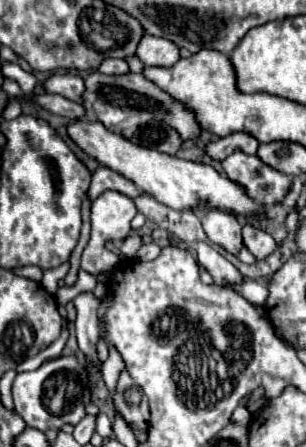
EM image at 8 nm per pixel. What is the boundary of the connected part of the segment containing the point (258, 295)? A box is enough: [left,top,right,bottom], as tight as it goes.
[231,281,268,306]

